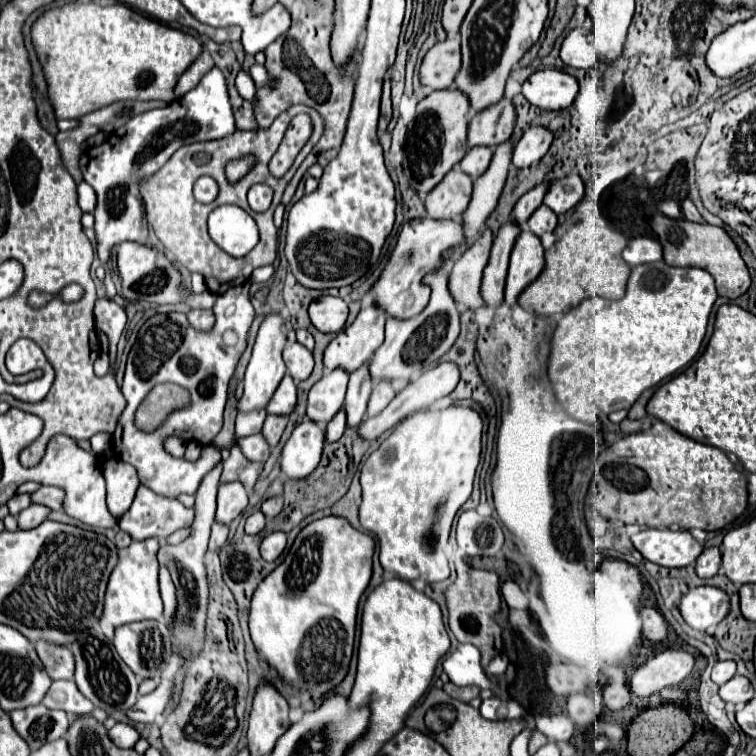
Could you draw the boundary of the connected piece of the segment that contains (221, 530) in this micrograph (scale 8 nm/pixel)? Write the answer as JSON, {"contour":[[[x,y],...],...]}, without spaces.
{"contour":[[[218,521],[212,525],[212,535],[210,535],[210,545],[208,545],[208,549],[210,551],[216,551],[216,549],[220,549],[224,543],[226,543],[226,539],[228,539],[228,525],[220,525]]]}

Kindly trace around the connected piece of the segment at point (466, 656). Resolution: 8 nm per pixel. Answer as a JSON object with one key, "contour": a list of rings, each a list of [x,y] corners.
{"contour":[[[460,643],[456,651],[448,653],[442,661],[442,669],[458,687],[476,685],[480,689],[492,689],[492,681],[480,665],[480,651],[470,643]]]}

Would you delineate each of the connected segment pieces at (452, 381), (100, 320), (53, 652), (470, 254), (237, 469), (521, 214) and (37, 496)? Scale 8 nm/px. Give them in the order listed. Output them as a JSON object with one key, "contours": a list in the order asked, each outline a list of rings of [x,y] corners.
{"contours":[[[[452,361],[438,363],[436,367],[428,369],[422,377],[418,377],[416,381],[412,381],[410,385],[406,385],[406,389],[402,389],[402,391],[392,399],[392,403],[390,403],[380,415],[370,417],[370,419],[364,419],[364,421],[360,423],[360,427],[358,427],[358,437],[366,439],[366,441],[378,439],[384,431],[392,429],[398,421],[402,421],[402,419],[408,417],[410,413],[416,413],[416,411],[420,411],[420,409],[426,409],[426,407],[430,407],[434,401],[438,401],[438,399],[450,395],[450,393],[454,391],[454,387],[458,385],[458,379],[460,379],[460,369],[458,369],[456,363],[452,363]]],[[[98,299],[94,307],[94,322],[97,329],[104,331],[109,338],[110,365],[113,368],[116,356],[117,345],[124,331],[124,325],[128,318],[124,308],[110,299]]],[[[36,643],[36,653],[50,679],[74,679],[74,657],[68,647]]],[[[486,229],[478,241],[474,241],[466,253],[454,263],[450,271],[450,293],[458,305],[464,305],[468,311],[478,311],[484,307],[484,299],[480,293],[482,285],[482,271],[488,265],[490,249],[492,249],[492,231]]],[[[234,445],[230,449],[230,457],[224,461],[224,471],[222,471],[222,483],[228,483],[228,481],[240,481],[248,491],[252,491],[258,475],[262,471],[262,463],[254,463],[254,461],[248,461],[242,453],[240,453],[240,447]]],[[[540,183],[540,185],[536,185],[534,189],[530,189],[528,193],[524,193],[524,195],[518,199],[518,203],[516,203],[514,211],[512,211],[512,217],[514,217],[516,223],[522,225],[522,223],[528,221],[528,217],[530,217],[530,215],[538,209],[538,205],[542,203],[542,199],[544,199],[548,187],[550,187],[550,183]]],[[[40,487],[36,493],[30,495],[30,501],[32,503],[40,503],[52,511],[58,511],[62,509],[62,499],[64,499],[64,491],[58,489],[58,487]]]]}

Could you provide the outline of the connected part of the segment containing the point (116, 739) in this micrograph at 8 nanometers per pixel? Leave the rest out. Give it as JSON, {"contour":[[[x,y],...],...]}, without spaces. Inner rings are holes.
{"contour":[[[116,723],[110,731],[108,737],[112,737],[112,743],[120,749],[128,749],[134,747],[134,743],[140,739],[138,731],[132,725],[124,725],[124,723]]]}

